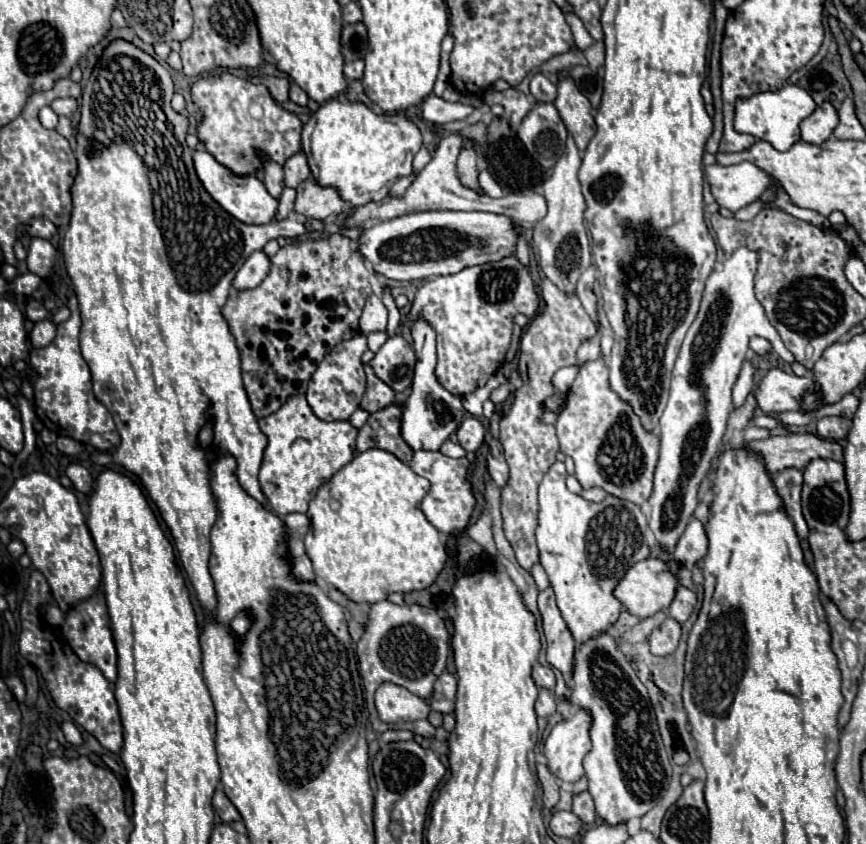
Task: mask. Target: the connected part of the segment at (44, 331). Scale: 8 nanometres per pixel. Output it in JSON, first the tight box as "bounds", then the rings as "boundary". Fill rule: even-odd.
{"bounds":[30,320,56,348],"boundary":[[[40,320],[34,322],[34,328],[30,332],[30,342],[34,348],[42,348],[54,340],[54,334],[56,334],[56,326],[50,320]]]}

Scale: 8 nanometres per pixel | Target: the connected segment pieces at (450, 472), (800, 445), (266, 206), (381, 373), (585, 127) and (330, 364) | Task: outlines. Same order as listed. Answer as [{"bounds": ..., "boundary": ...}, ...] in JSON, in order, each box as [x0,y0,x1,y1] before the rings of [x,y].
[{"bounds":[410,450,476,536],"boundary":[[[416,450],[410,468],[418,474],[430,480],[430,492],[422,500],[422,512],[428,518],[428,522],[442,534],[446,536],[456,536],[460,534],[472,516],[476,498],[472,494],[472,484],[468,482],[468,458],[448,458],[440,452],[430,452],[430,450]]]},{"bounds":[746,434,844,474],"boundary":[[[786,434],[772,436],[766,440],[752,440],[746,448],[764,456],[766,468],[770,474],[780,472],[788,466],[804,470],[810,460],[830,458],[844,462],[844,448],[840,442],[818,438],[816,434]]]},{"bounds":[194,150,278,224],"boundary":[[[196,150],[194,152],[194,168],[196,174],[200,176],[200,182],[208,190],[208,194],[234,218],[238,218],[244,224],[268,224],[274,220],[278,212],[278,198],[270,196],[266,190],[264,182],[258,180],[256,176],[238,176],[232,170],[226,170],[210,152],[206,150]]]},{"bounds":[370,336,414,392],"boundary":[[[394,336],[388,338],[386,344],[376,352],[370,366],[382,382],[386,382],[396,392],[402,392],[412,384],[414,360],[412,346],[402,336]]]},{"bounds":[554,72,596,152],"boundary":[[[560,72],[558,98],[556,98],[554,106],[560,112],[560,118],[566,124],[568,132],[574,136],[578,150],[584,152],[590,138],[596,134],[592,106],[590,106],[588,98],[566,76],[566,72]]]},{"bounds":[306,332,368,420],"boundary":[[[360,332],[354,338],[340,342],[338,346],[334,346],[334,350],[330,350],[330,354],[326,354],[322,364],[314,372],[310,386],[308,386],[308,394],[306,394],[308,404],[312,406],[312,410],[318,418],[322,418],[322,420],[348,420],[352,416],[352,412],[360,406],[362,394],[366,390],[366,376],[364,376],[360,356],[366,350],[368,350],[368,336]]]}]

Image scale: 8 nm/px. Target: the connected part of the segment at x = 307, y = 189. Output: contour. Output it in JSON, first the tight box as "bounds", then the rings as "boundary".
{"bounds":[296,178,348,220],"boundary":[[[306,178],[298,188],[298,198],[296,198],[296,212],[304,214],[306,218],[316,218],[324,220],[330,214],[340,214],[348,210],[348,202],[342,202],[338,198],[338,190],[332,186],[318,186],[314,178]]]}

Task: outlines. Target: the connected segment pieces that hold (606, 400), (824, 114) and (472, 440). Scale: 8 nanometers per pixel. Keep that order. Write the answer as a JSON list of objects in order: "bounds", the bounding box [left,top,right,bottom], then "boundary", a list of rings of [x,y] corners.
[{"bounds":[554,356,660,506],"boundary":[[[604,356],[584,362],[578,368],[580,372],[568,390],[566,404],[554,424],[560,450],[574,458],[576,478],[584,490],[600,486],[612,496],[642,506],[642,502],[652,494],[652,476],[660,440],[654,432],[648,432],[642,422],[638,422],[634,410],[630,410],[614,390],[610,390],[608,364]]]},{"bounds":[800,102,838,144],"boundary":[[[830,102],[818,106],[800,126],[800,138],[808,144],[826,142],[838,126],[838,114]]]},{"bounds":[456,416,484,452],"boundary":[[[468,416],[466,420],[462,420],[462,424],[456,430],[458,436],[458,444],[466,450],[466,452],[476,452],[482,442],[484,442],[484,426],[480,424],[478,418]]]}]

